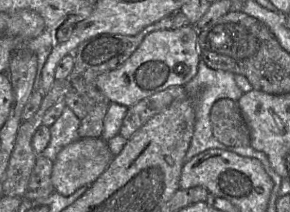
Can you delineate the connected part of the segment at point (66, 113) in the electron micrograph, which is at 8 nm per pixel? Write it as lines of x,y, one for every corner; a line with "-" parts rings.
65,106
60,117
49,127
50,141
42,155
54,161
62,148
80,139
78,135
80,121
73,111

